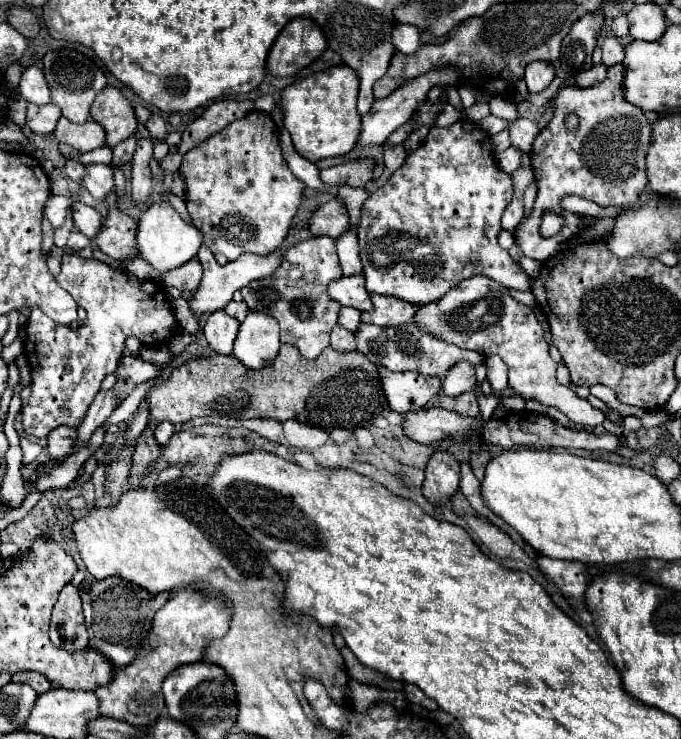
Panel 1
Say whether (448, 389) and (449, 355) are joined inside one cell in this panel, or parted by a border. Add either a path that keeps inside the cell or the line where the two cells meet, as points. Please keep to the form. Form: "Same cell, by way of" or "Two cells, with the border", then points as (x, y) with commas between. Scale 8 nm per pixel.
Two cells, with the border (445, 376), (455, 365), (457, 365), (457, 363), (469, 362), (474, 367), (474, 372), (476, 373), (476, 380), (478, 382)

